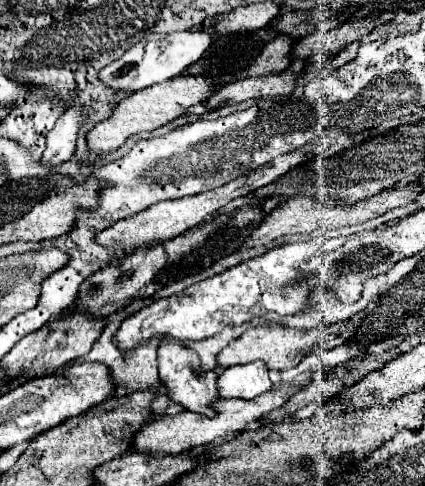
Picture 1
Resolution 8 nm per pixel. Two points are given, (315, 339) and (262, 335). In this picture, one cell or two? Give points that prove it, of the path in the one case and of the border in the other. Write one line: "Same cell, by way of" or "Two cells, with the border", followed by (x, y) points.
Same cell, by way of (288, 343)

